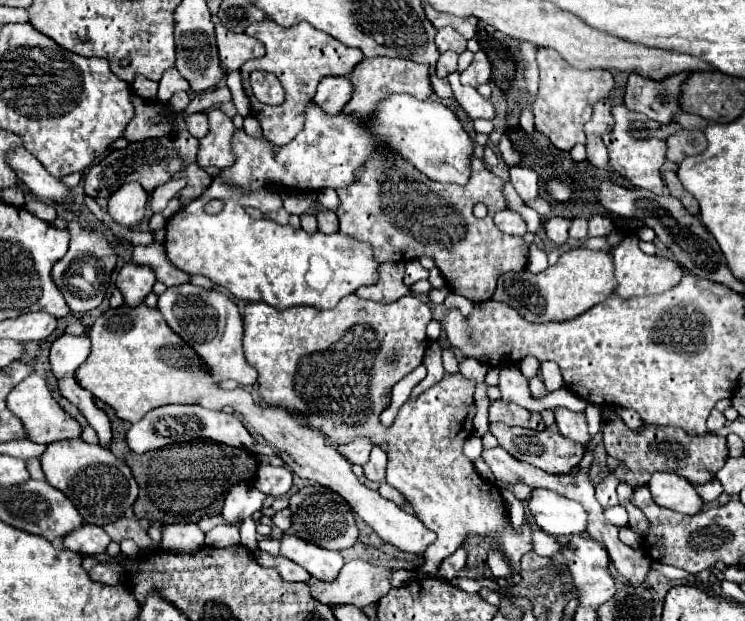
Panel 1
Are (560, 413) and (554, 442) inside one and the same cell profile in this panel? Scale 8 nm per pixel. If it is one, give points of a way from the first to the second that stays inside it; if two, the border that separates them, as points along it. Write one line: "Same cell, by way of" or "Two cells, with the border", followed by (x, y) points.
Two cells, with the border (556, 425), (561, 436), (564, 436), (565, 438), (572, 440), (573, 442), (578, 442), (581, 446), (583, 446), (585, 452)

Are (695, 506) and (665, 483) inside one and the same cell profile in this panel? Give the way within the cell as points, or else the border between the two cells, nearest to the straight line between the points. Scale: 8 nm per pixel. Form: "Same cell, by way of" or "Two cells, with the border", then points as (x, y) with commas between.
Same cell, by way of (679, 491)

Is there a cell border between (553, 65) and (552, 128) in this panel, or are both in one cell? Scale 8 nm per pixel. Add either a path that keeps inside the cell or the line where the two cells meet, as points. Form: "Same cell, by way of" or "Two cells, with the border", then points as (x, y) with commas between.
Same cell, by way of (563, 92)

